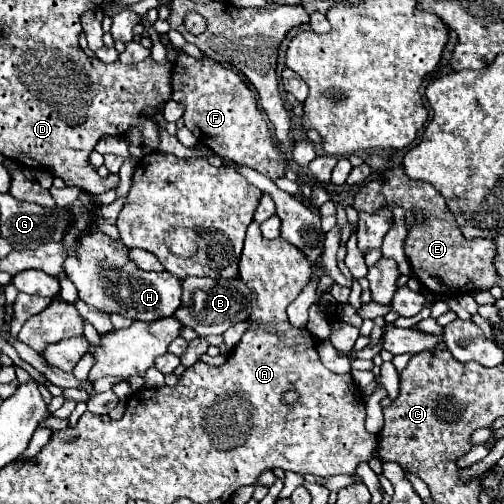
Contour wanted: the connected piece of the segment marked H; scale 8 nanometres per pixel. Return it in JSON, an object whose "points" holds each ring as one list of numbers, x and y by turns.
{"points":[[92,231,80,239,74,255,66,257,64,273,76,285,78,297,104,313,118,313,134,321,156,321,174,315,182,297,180,279,168,271,146,273,134,267,128,253,130,249,122,241,116,241,102,231]]}

